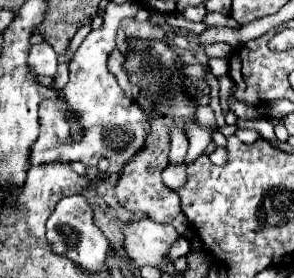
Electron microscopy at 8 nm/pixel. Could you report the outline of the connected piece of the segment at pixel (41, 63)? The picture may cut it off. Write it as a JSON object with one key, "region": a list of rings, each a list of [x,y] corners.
{"region":[[[37,43],[37,45],[31,45],[27,63],[31,65],[31,69],[37,75],[49,75],[51,77],[57,71],[57,53],[53,51],[51,45]]]}

